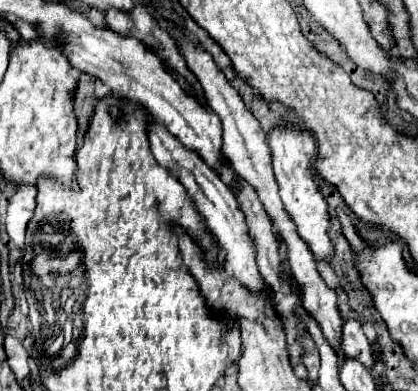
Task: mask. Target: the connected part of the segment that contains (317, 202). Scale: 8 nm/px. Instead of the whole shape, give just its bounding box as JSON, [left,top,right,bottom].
[267,125,335,261]

